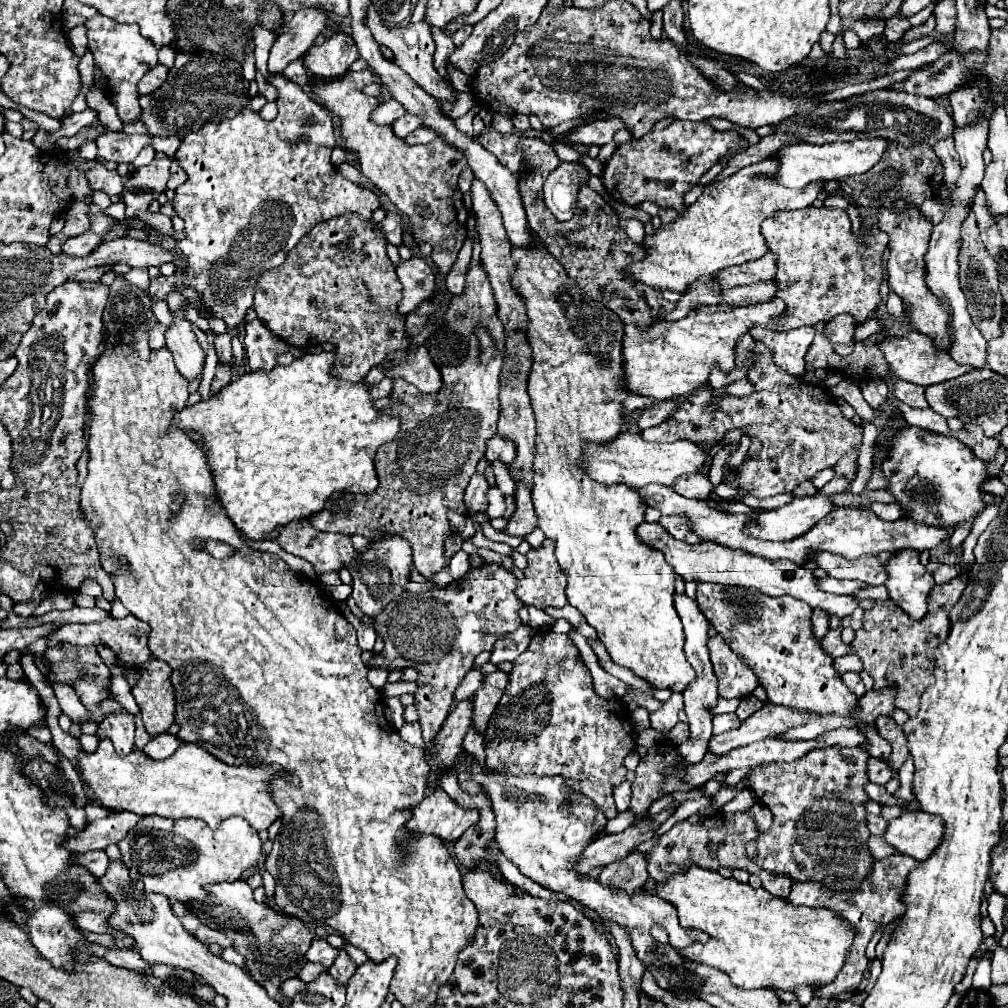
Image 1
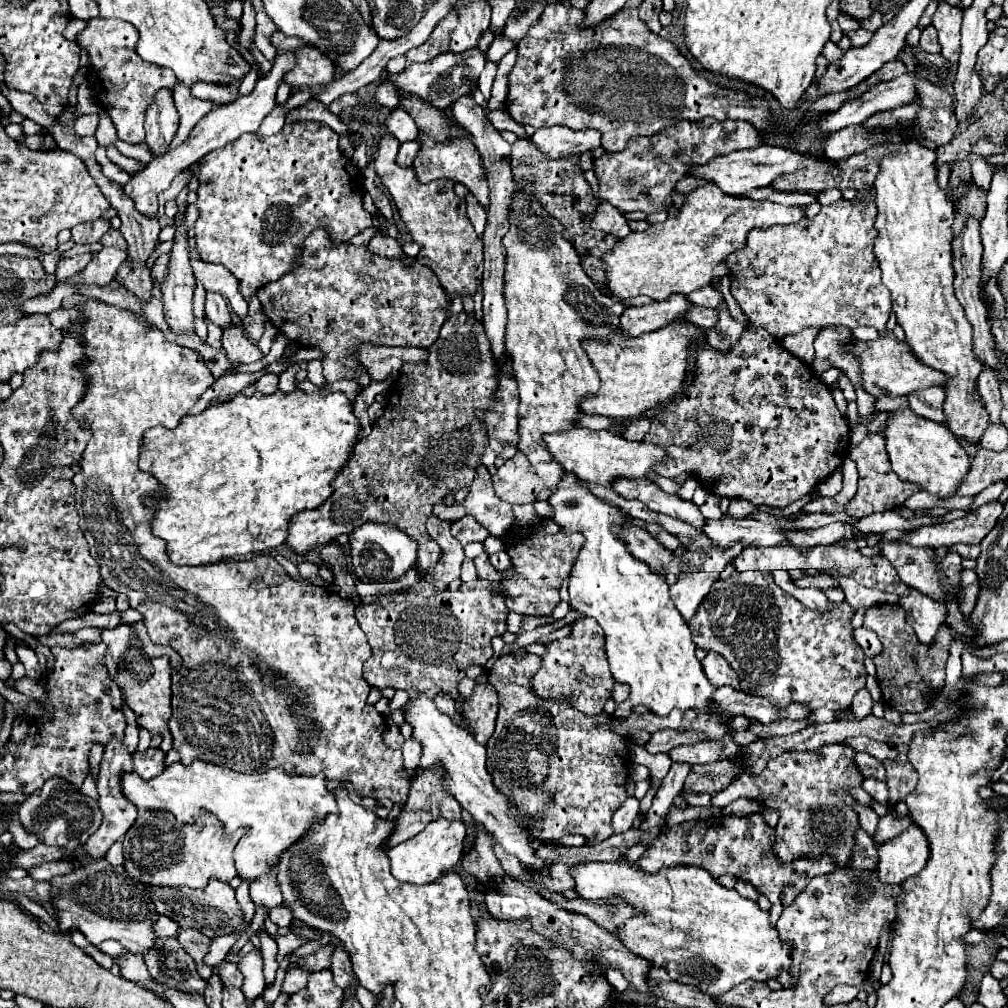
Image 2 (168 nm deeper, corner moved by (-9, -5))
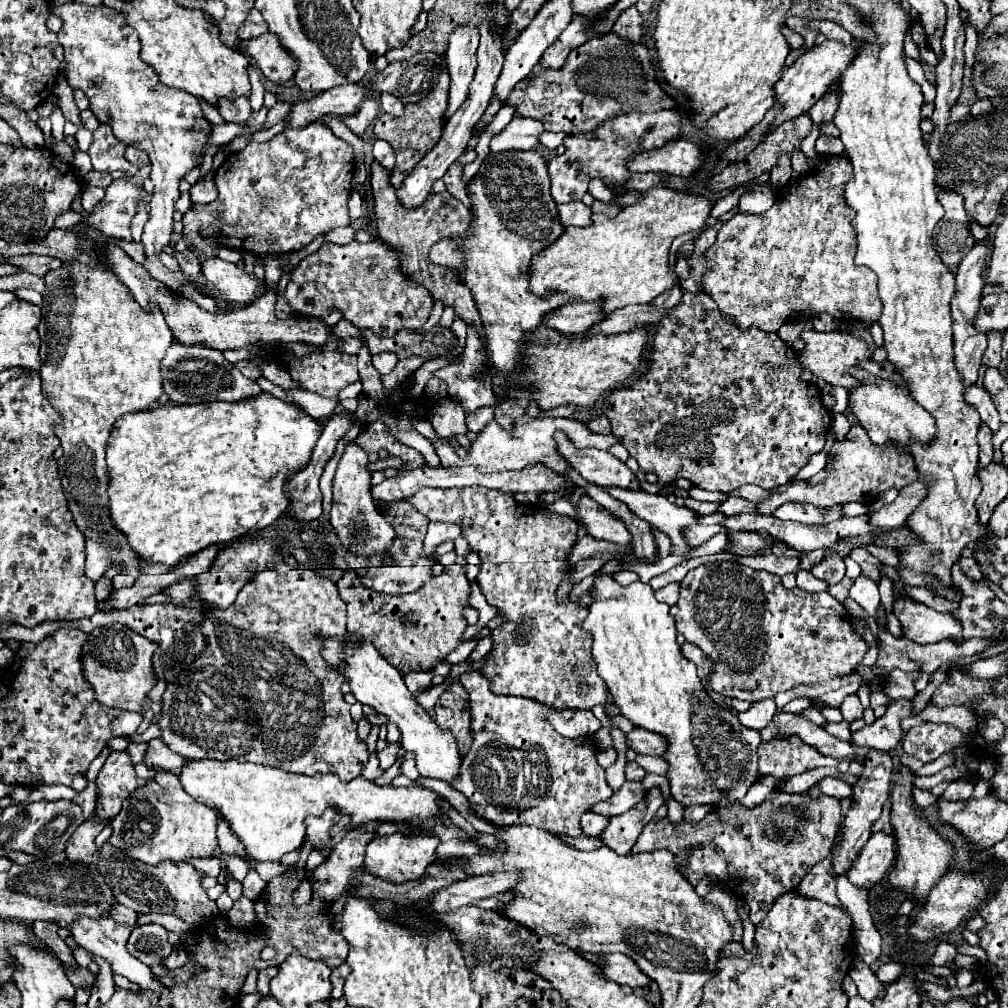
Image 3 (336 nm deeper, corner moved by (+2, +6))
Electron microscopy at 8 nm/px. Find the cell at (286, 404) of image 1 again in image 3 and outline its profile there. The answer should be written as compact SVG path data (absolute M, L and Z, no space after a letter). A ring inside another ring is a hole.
M266 392L256 396L256 400L242 400L240 404L156 406L126 414L114 422L106 442L112 524L128 538L138 558L170 568L186 554L196 554L218 542L232 542L250 530L264 530L286 512L284 482L290 470L298 472L308 464L320 434L322 426L318 420Z

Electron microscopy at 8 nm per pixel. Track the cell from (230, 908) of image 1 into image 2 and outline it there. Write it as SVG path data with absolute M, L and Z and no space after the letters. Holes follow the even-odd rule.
M211 879L205 889L187 889L187 887L149 887L149 895L155 901L155 907L161 915L175 919L181 929L197 929L207 937L219 937L233 933L237 925L241 925L243 911L235 897L235 889L229 883L219 879Z

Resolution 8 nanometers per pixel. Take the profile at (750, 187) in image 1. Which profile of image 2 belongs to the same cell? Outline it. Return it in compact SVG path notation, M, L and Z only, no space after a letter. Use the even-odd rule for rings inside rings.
M707 183L689 193L679 217L663 223L653 223L643 233L631 233L619 239L603 261L607 265L607 283L617 299L649 295L655 301L665 301L673 293L691 293L711 279L729 275L727 257L747 245L747 235L753 227L767 229L777 223L797 223L805 217L805 205L779 205L769 199L753 201L723 193L717 185Z

